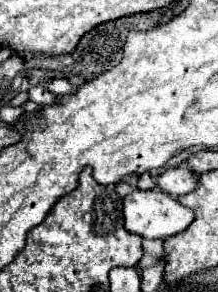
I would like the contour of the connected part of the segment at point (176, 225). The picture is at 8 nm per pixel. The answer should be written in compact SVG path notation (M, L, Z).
M133 190L129 196L123 198L123 216L125 216L125 228L129 232L139 234L143 238L161 238L161 240L183 232L195 220L191 208L185 208L173 196L159 190Z

